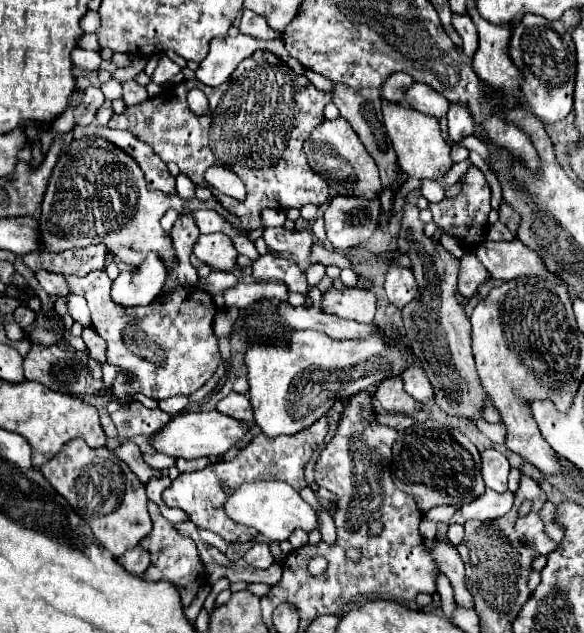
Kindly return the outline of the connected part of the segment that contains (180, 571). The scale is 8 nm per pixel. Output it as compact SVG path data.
M150 500L148 502L148 512L152 516L152 522L154 522L154 528L152 528L152 534L148 538L142 540L140 546L144 546L150 554L152 554L152 564L150 568L146 570L144 578L150 580L150 582L158 582L158 580L166 580L170 584L174 584L182 596L182 606L190 606L190 602L196 598L200 586L204 584L206 580L206 574L204 574L204 566L202 566L202 560L198 558L198 550L194 546L194 540L192 538L182 538L176 530L174 530L174 524L170 524L162 514L160 514L160 508Z

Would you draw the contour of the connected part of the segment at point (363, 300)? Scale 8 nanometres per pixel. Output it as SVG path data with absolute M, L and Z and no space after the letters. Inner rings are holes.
M330 286L322 292L322 310L346 320L370 324L376 312L376 296L356 286L342 290Z

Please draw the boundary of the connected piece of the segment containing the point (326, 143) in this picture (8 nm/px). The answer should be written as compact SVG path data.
M344 118L324 120L304 144L304 154L310 162L310 168L320 176L332 180L330 188L340 196L360 196L360 198L378 198L382 192L382 182L378 176L378 166L362 146L360 138L354 134L352 126Z

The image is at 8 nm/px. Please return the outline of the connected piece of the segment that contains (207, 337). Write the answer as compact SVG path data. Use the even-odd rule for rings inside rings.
M94 270L88 276L80 278L80 276L66 276L70 292L72 294L80 294L88 300L88 308L92 314L92 328L106 338L108 342L108 364L122 368L114 382L112 382L112 394L116 400L124 400L130 398L136 392L142 392L154 400L166 400L170 396L190 396L192 392L200 390L218 370L222 356L218 350L218 340L214 336L212 330L212 322L214 322L214 314L216 314L216 306L210 294L206 294L200 288L188 290L188 288L176 288L170 296L162 296L158 300L154 300L148 306L134 306L134 308L124 308L124 306L116 306L110 298L110 278L106 276L104 270ZM130 370L134 372L134 382L126 384L126 376L124 372Z

